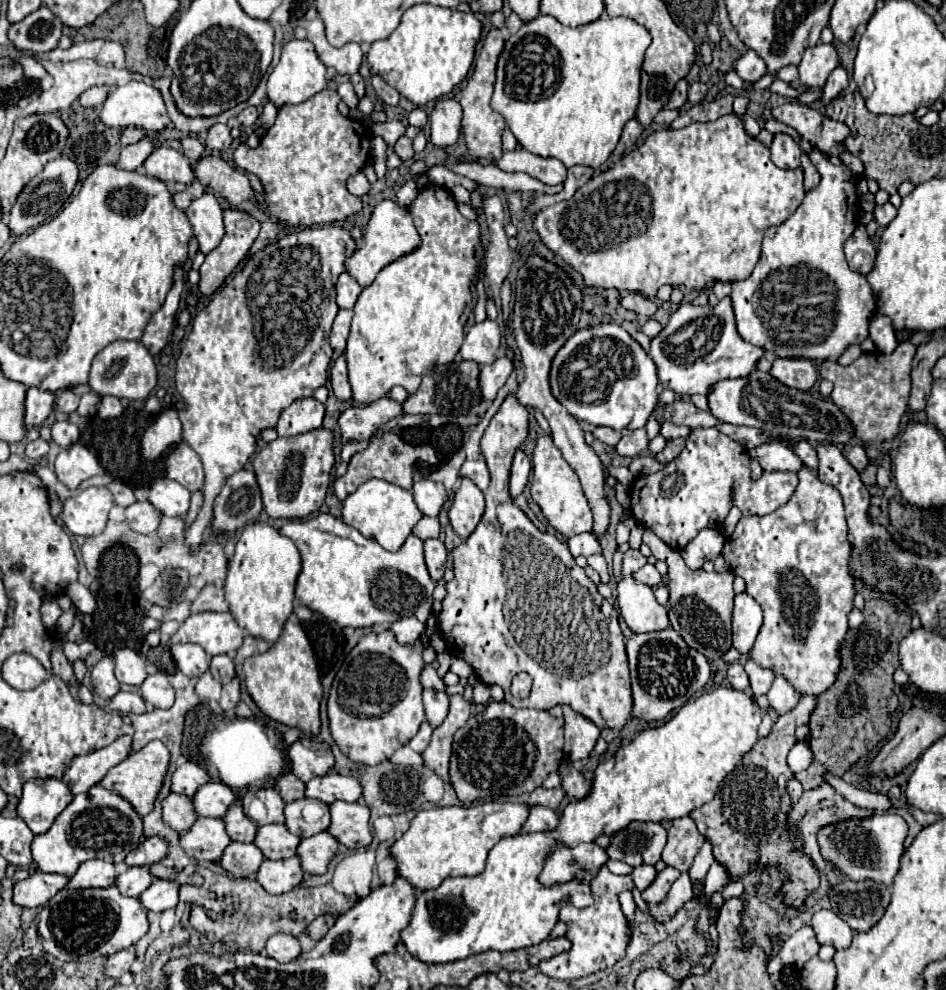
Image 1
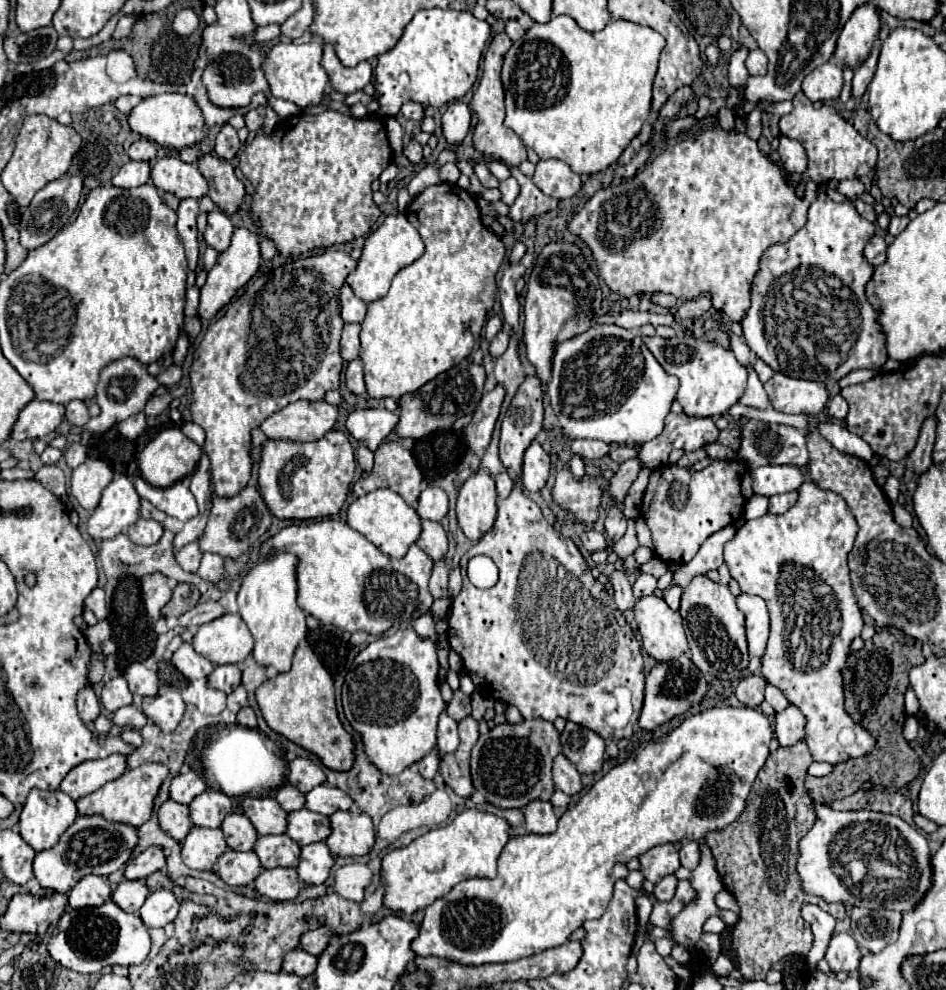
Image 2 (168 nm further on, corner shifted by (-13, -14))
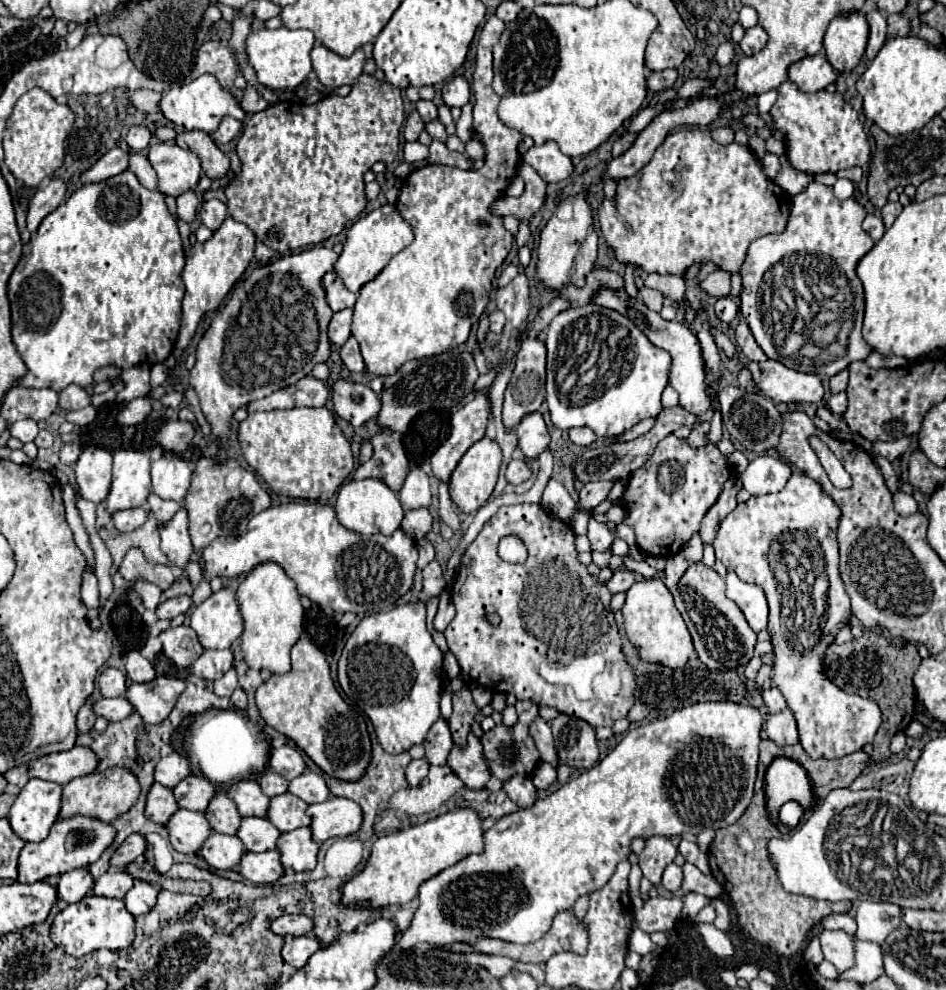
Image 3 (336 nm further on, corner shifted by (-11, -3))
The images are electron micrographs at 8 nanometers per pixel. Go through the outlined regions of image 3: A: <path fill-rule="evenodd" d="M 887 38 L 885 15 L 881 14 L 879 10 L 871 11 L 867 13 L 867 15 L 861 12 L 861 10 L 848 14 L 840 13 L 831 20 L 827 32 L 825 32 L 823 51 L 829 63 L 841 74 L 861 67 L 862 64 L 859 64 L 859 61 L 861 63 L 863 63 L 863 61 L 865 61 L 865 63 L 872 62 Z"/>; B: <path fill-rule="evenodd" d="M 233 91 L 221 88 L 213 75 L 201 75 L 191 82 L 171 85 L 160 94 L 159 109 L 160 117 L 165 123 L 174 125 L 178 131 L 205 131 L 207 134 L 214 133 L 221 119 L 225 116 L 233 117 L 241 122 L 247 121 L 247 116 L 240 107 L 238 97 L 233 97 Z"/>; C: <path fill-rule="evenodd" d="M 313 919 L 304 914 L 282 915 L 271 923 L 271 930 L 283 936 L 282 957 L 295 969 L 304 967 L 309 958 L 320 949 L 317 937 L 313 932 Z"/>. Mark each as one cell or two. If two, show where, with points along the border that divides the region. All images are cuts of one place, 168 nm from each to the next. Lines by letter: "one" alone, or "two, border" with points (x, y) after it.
A: two, border (866, 15), (869, 32), (864, 48), (863, 60)
B: one
C: two, border (311, 934), (307, 933), (301, 936), (287, 935), (284, 938)

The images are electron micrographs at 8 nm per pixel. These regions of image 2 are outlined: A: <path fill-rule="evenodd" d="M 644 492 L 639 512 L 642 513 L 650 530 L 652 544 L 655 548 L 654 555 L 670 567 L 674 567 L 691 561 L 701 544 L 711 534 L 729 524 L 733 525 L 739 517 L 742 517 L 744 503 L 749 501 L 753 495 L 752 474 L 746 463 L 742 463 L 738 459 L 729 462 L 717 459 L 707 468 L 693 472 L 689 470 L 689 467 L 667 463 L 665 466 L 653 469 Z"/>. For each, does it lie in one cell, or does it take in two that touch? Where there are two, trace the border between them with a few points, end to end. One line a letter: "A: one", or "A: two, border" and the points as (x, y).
A: one

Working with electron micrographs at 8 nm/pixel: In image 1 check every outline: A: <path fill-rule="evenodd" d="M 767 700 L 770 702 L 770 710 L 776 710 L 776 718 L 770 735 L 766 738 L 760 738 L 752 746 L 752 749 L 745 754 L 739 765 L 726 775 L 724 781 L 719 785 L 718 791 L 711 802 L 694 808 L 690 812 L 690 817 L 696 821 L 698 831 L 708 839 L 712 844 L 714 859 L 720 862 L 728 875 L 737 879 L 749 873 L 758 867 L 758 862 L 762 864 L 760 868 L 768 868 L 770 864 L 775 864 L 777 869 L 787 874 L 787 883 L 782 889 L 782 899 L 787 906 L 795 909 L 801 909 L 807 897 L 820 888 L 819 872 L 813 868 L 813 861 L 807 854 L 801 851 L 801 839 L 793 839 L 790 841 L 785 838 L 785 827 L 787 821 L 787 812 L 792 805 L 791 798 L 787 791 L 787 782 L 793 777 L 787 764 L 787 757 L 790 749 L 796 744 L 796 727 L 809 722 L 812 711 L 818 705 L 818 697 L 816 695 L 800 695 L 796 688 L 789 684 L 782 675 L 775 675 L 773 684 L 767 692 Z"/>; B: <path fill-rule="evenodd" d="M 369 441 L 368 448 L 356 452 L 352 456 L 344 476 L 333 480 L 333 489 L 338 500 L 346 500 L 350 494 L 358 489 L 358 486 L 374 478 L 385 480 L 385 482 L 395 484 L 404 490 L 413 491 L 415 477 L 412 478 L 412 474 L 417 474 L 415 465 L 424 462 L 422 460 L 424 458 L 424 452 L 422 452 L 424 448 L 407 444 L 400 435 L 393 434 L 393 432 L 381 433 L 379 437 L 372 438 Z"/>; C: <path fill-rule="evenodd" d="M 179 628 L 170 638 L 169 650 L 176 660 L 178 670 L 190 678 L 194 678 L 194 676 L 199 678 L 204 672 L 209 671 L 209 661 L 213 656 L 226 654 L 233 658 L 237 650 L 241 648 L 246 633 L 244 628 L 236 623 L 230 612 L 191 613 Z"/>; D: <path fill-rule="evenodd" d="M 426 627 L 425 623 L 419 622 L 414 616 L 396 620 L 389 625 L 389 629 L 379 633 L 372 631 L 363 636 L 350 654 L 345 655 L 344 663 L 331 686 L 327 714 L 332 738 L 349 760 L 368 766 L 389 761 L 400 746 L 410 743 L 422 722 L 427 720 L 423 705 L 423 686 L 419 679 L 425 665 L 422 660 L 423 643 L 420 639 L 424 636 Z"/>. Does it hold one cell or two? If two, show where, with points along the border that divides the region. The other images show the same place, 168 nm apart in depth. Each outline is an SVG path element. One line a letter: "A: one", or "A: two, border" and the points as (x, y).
A: two, border (801, 695), (793, 707), (776, 716)
B: one
C: two, border (171, 644), (197, 643), (211, 656)
D: two, border (389, 628), (394, 638), (400, 644), (411, 643), (414, 640), (419, 641)

